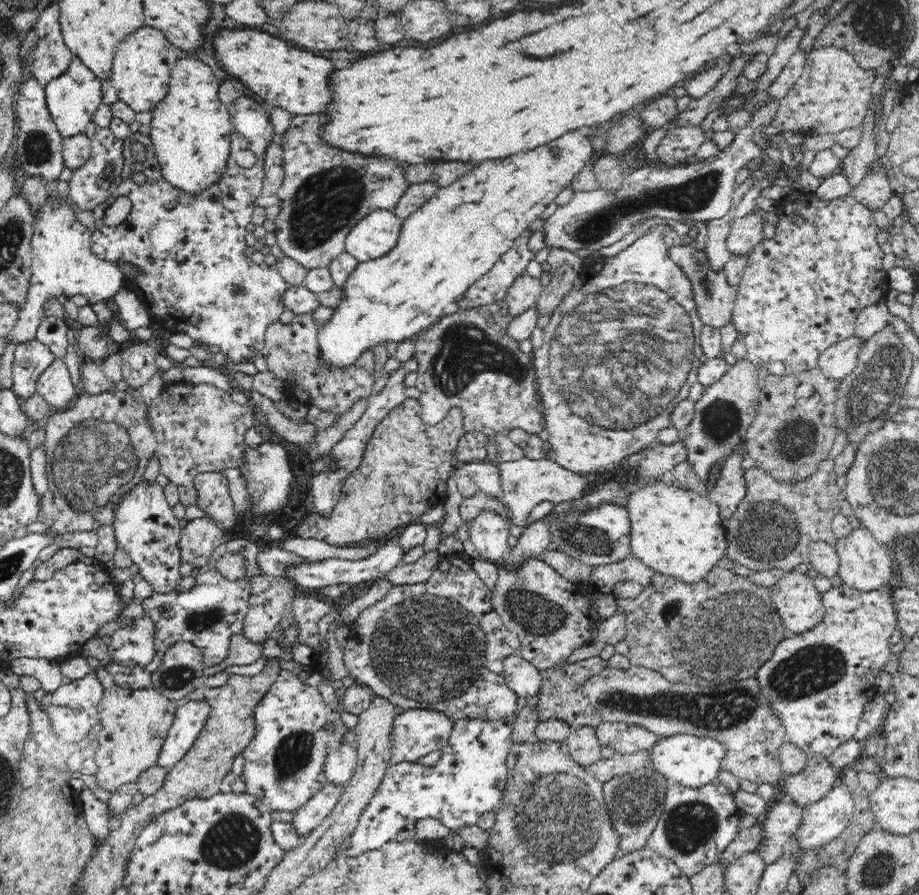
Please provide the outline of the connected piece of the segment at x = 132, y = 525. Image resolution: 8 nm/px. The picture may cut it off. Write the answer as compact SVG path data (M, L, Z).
M140 480L140 484L136 484L136 488L132 488L128 496L122 496L120 504L116 504L116 516L112 520L116 543L130 555L132 563L140 569L139 574L148 580L155 594L177 591L181 581L180 566L183 561L178 542L182 526L178 520L157 482L148 484Z

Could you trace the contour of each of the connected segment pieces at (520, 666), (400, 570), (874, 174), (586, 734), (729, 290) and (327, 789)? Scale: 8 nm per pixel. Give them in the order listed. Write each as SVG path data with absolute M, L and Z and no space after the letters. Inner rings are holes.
M518 653L504 659L504 672L506 684L519 699L536 695L542 686L540 671Z
M437 549L432 550L422 556L417 562L412 564L397 564L384 577L384 580L390 582L393 586L406 586L408 584L420 584L428 582L432 572L436 569L439 562L439 553Z
M873 168L862 180L851 188L850 196L870 210L882 209L895 194L884 173Z
M591 726L573 728L570 736L565 739L571 757L581 766L588 767L602 758L602 745Z
M696 240L692 241L689 245L684 243L683 245L670 247L668 249L668 256L684 271L685 276L691 282L693 299L701 321L705 325L719 329L732 321L731 314L734 300L736 300L736 286L728 283L728 277L726 277L724 270L714 271L710 267L706 251L696 248Z
M327 782L306 804L298 808L290 821L296 835L302 835L302 838L308 836L332 812L342 792L344 786Z

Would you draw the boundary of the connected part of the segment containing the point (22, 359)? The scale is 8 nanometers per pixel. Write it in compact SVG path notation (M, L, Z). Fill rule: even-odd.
M34 338L14 349L11 389L16 397L25 400L36 394L36 380L55 360L48 346Z

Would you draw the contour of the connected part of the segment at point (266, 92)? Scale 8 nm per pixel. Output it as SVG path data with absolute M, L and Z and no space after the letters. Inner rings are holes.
M247 27L222 30L214 38L214 46L217 60L229 77L242 82L265 105L282 108L293 116L318 114L330 106L332 90L328 76L336 70L330 60L302 52L284 40Z

